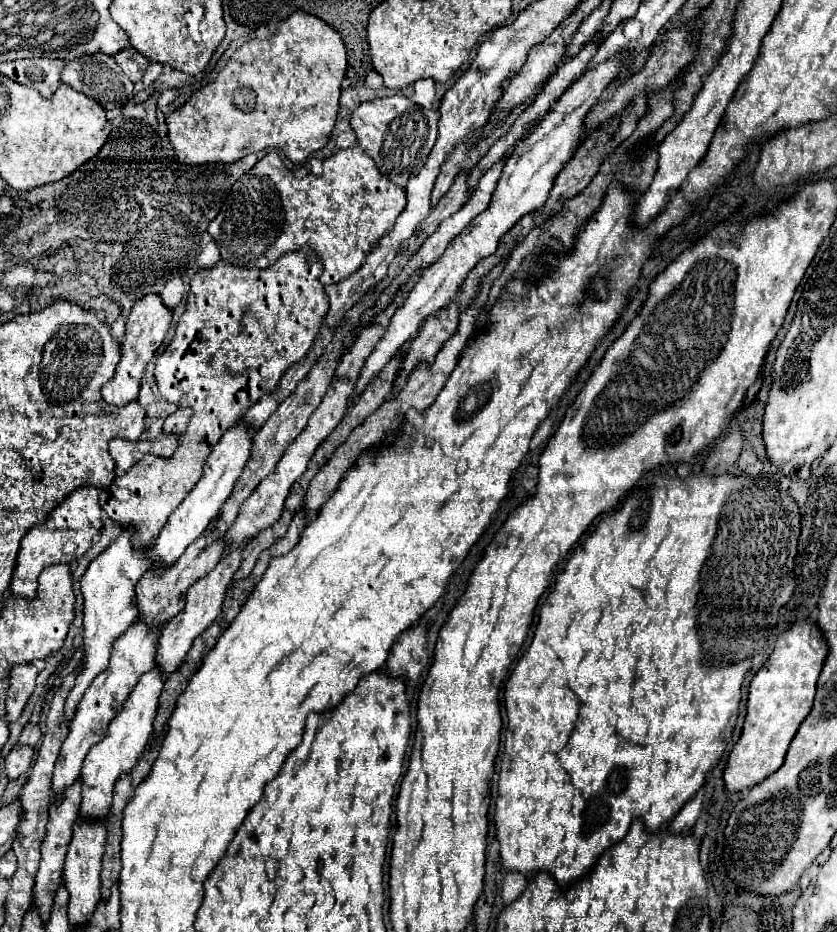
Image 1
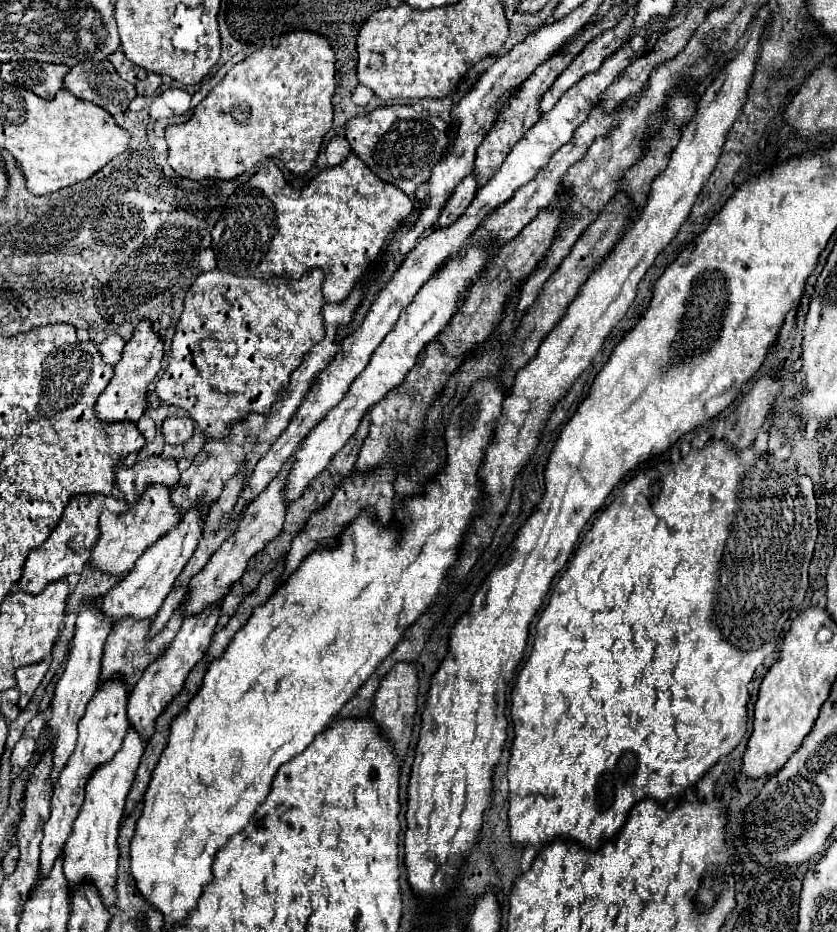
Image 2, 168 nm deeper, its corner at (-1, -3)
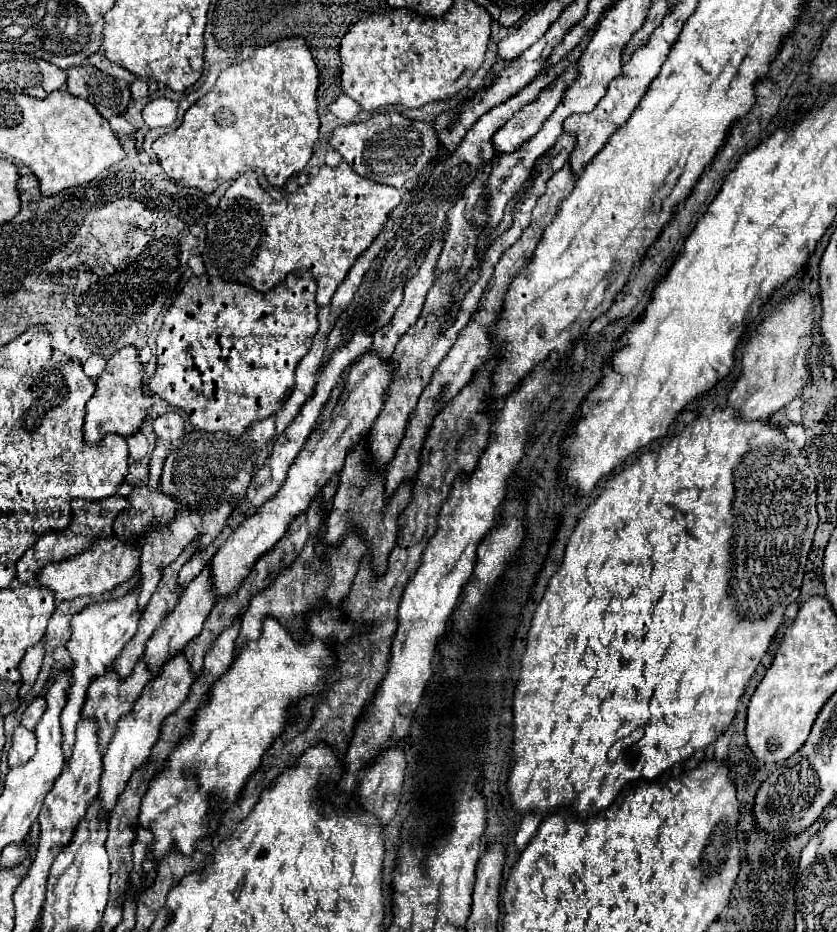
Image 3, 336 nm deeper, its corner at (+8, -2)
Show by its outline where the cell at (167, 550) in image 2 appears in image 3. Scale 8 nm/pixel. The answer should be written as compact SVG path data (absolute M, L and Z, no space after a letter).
M132 588L124 598L118 598L114 602L104 604L92 604L78 612L70 622L70 640L66 644L70 652L70 688L68 688L68 700L60 714L62 722L62 750L64 750L64 762L70 760L72 748L76 742L76 724L80 722L80 710L86 702L86 690L94 682L94 678L104 676L108 666L120 656L120 650L124 644L136 634L138 626L138 606L136 606L136 588Z

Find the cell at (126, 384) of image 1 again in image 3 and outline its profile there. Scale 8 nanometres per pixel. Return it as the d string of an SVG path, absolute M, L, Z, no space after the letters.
M124 346L106 362L104 372L96 380L96 392L86 404L86 422L84 422L86 444L96 444L108 434L120 434L124 438L130 438L144 426L146 414L152 408L154 400L144 394L142 376L144 366L138 362L138 350L132 346Z

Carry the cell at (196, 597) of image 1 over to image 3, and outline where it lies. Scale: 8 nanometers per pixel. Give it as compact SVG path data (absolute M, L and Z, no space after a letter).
M180 654L180 658L172 658L172 662L168 662L168 666L164 666L164 670L160 672L160 678L156 678L156 682L152 682L150 688L144 688L144 694L136 700L132 714L128 714L128 718L124 718L124 722L120 722L120 726L116 728L116 738L112 738L112 746L108 746L108 752L104 756L104 772L100 778L98 798L100 814L104 814L104 818L114 810L116 800L124 792L132 772L148 760L150 750L158 742L162 722L166 720L166 716L170 716L182 706L184 698L190 692L192 680L194 678L190 674L190 664L186 662L186 656Z

